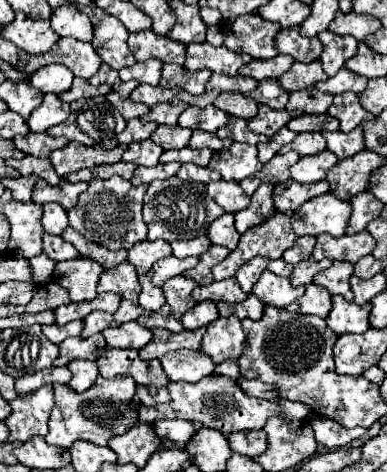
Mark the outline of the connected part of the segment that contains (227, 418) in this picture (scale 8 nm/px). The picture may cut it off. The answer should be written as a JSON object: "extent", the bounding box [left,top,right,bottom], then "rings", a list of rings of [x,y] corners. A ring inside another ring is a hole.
{"extent":[139,375,311,435],"rings":[[[209,375],[203,377],[197,383],[185,383],[185,381],[173,381],[169,383],[169,393],[171,393],[171,403],[169,405],[139,405],[139,421],[153,423],[157,419],[185,419],[185,421],[195,421],[201,423],[203,427],[211,427],[221,431],[223,435],[229,435],[233,431],[253,431],[261,429],[269,415],[281,414],[287,421],[301,421],[305,419],[311,409],[307,405],[299,402],[291,402],[286,399],[277,401],[265,401],[265,399],[255,399],[255,397],[245,397],[231,377],[223,375]]]}

